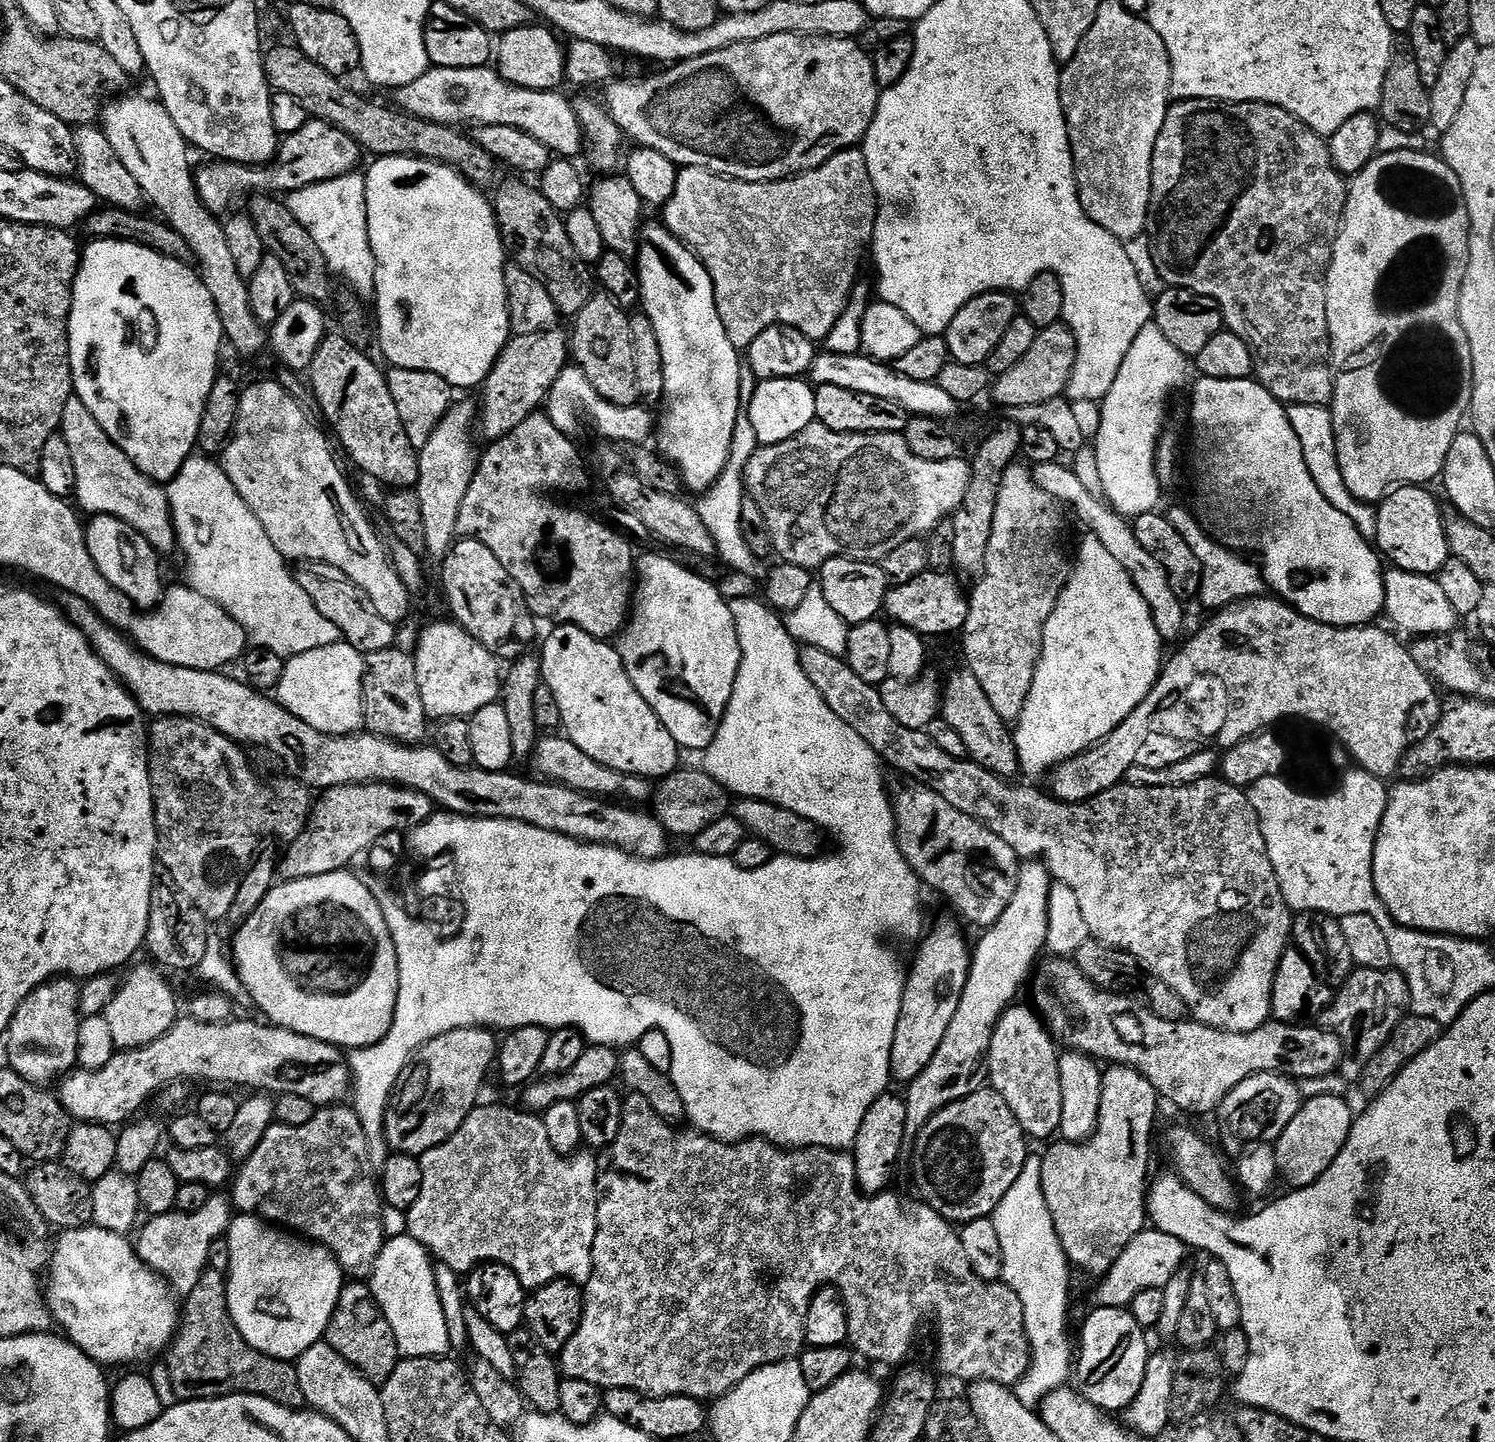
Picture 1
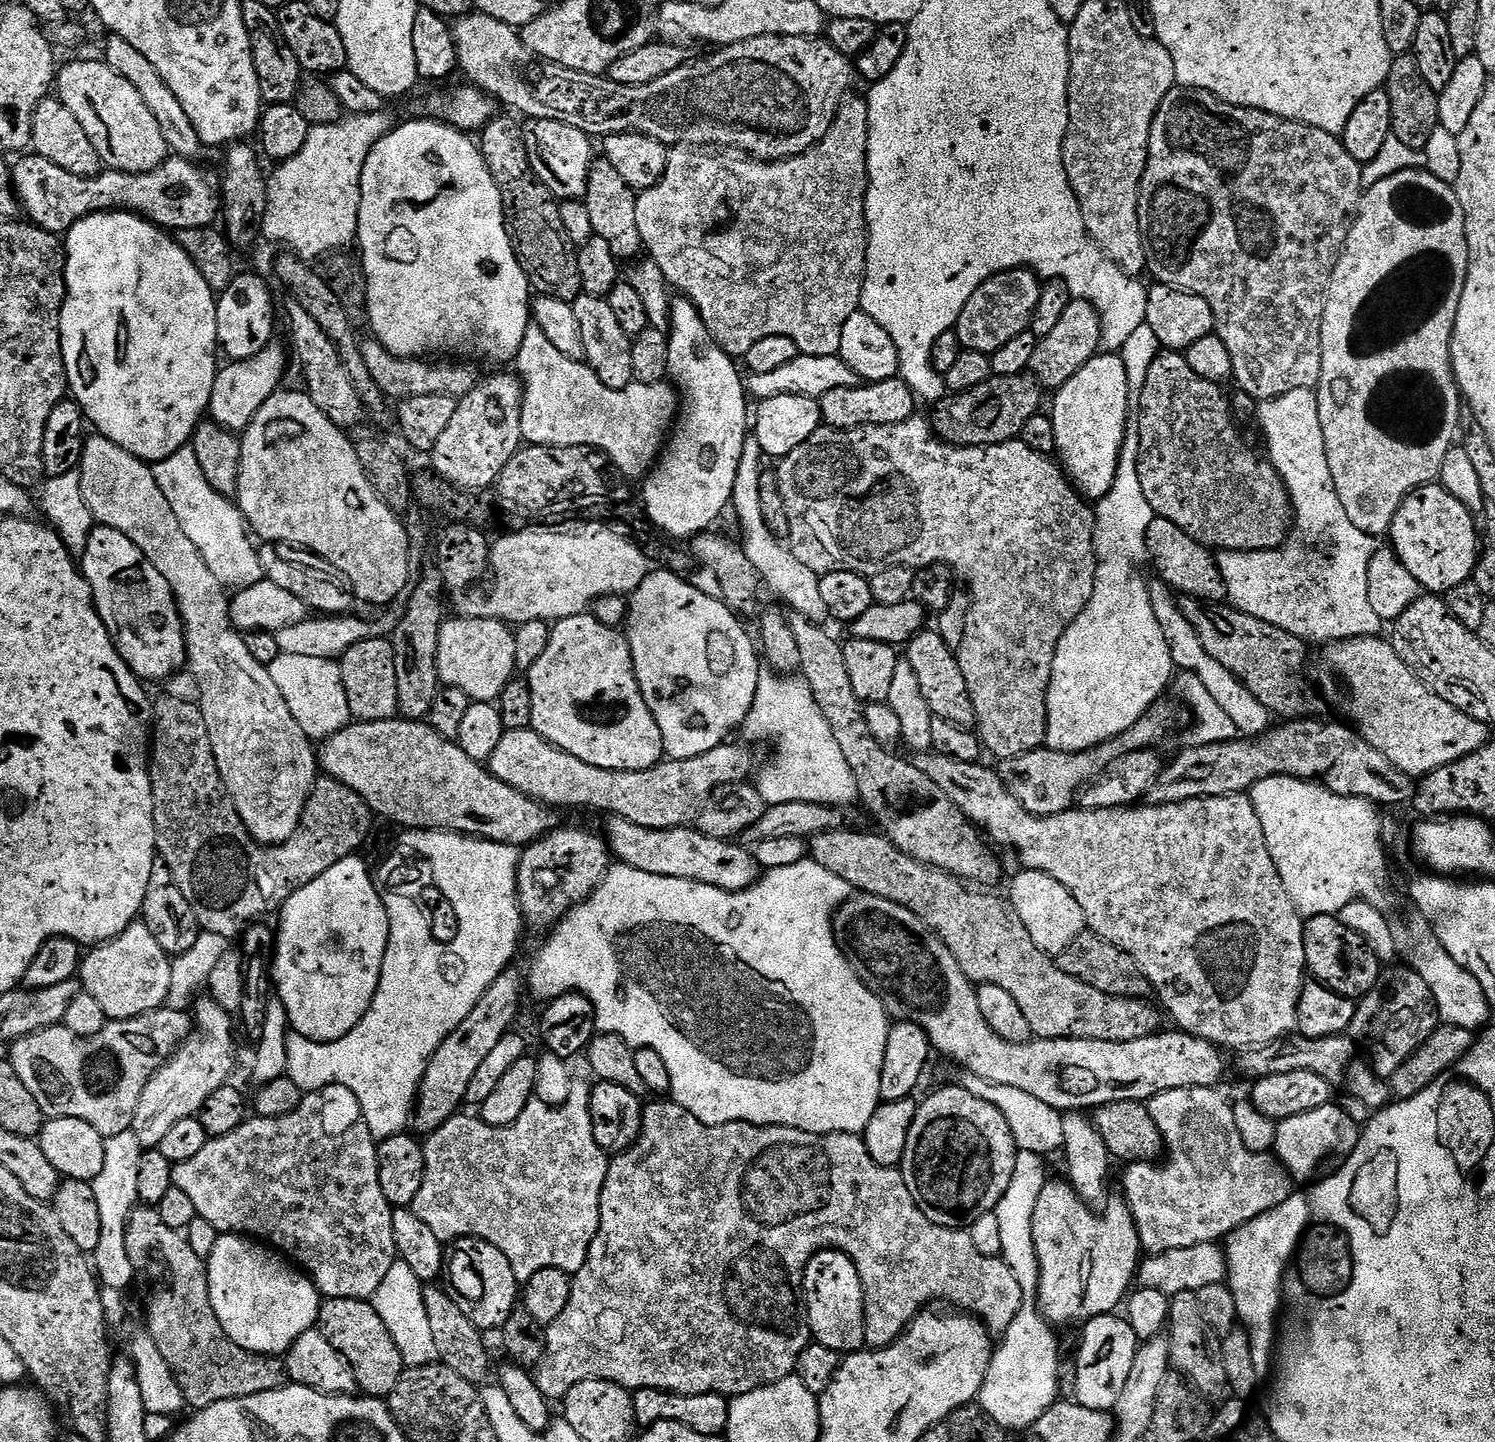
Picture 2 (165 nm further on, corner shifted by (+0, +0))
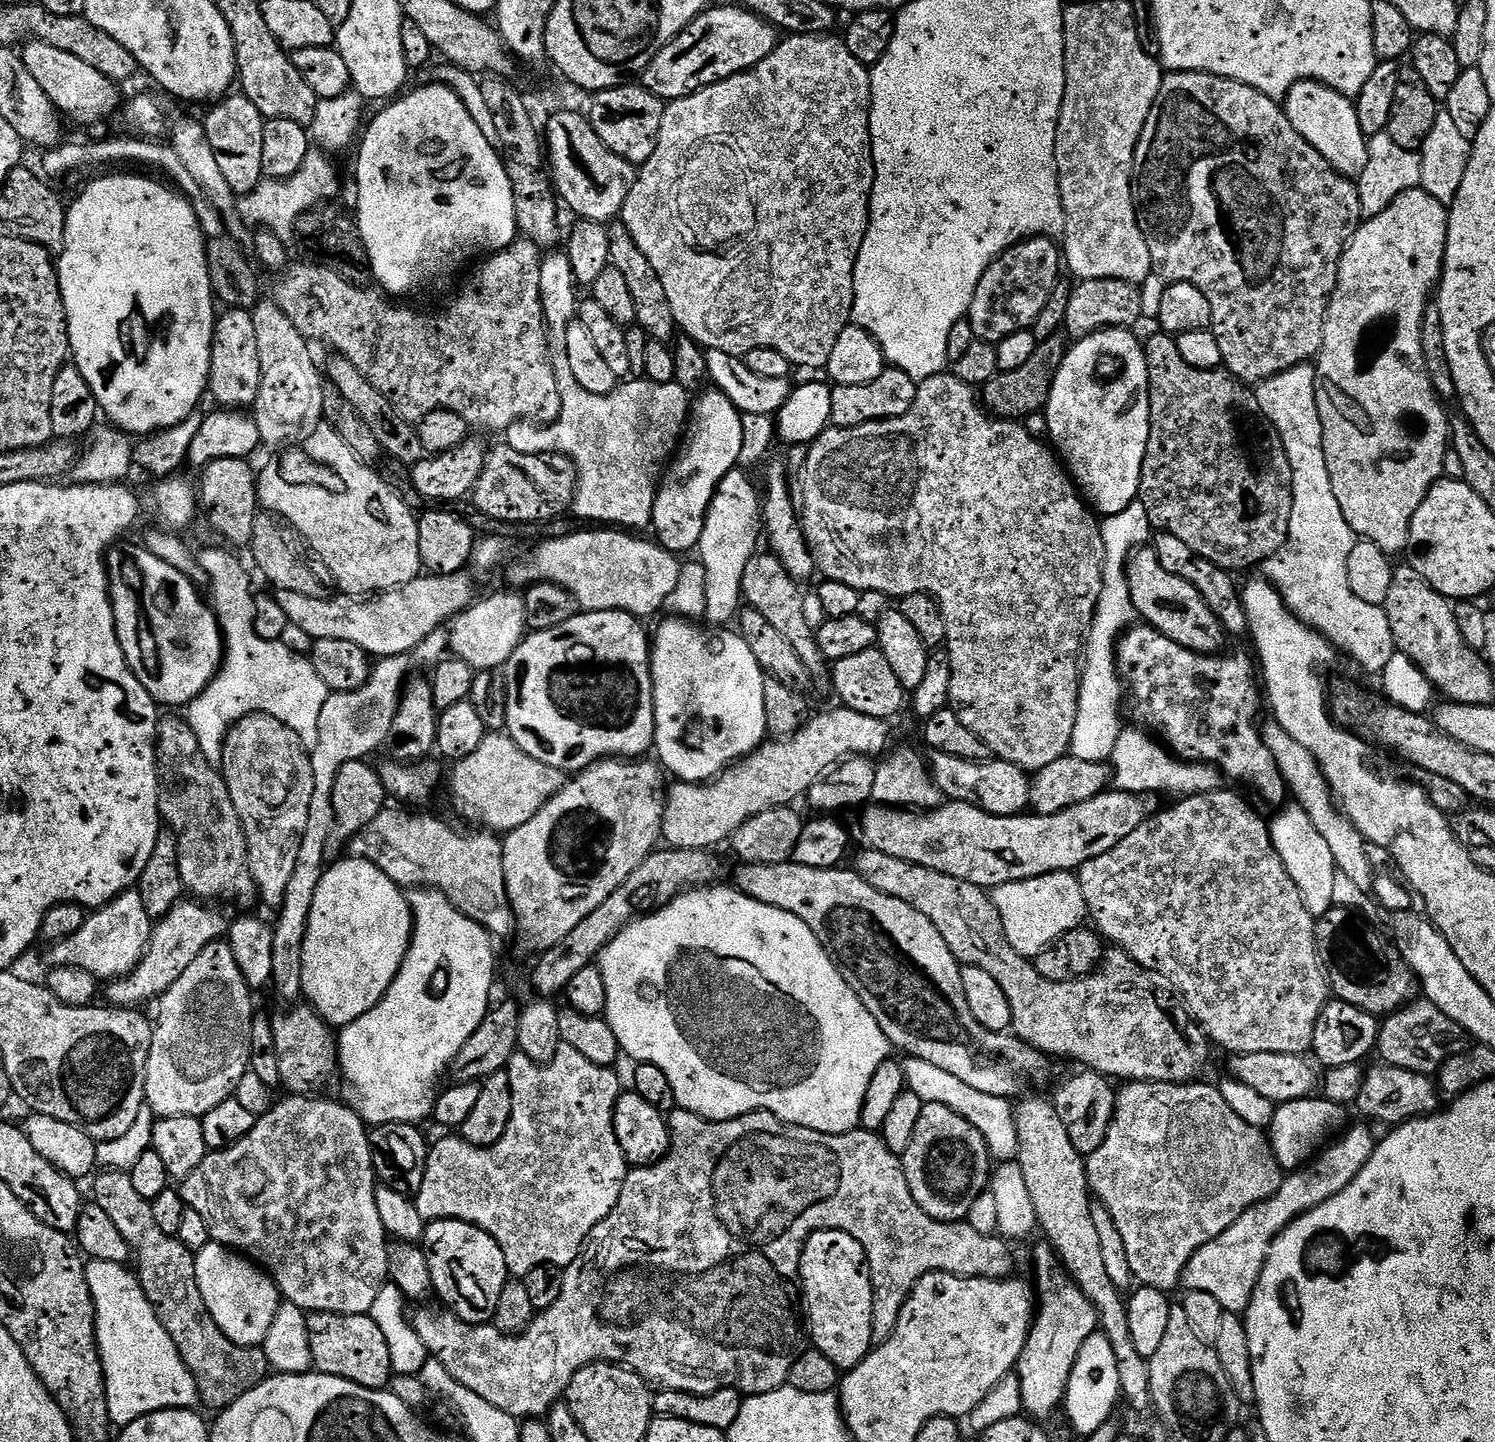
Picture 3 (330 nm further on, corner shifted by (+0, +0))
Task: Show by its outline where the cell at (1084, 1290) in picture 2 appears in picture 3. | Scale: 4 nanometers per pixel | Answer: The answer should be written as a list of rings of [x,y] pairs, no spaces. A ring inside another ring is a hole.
[[[1041,1243],[1036,1248],[1034,1279],[1038,1307],[1034,1312],[1032,1329],[1028,1332],[1028,1341],[1014,1369],[1015,1375],[1020,1377],[1023,1411],[1037,1422],[1044,1422],[1063,1405],[1074,1362],[1078,1362],[1078,1350],[1082,1350],[1082,1342],[1098,1330],[1096,1308],[1090,1298],[1070,1279],[1052,1244]]]

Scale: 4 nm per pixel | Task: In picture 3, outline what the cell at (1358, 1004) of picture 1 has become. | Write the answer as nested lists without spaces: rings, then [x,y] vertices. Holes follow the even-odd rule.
[[[1416,998],[1392,1015],[1383,1017],[1376,1047],[1383,1063],[1402,1070],[1436,1074],[1450,1057],[1465,1047],[1464,1041],[1466,1035],[1463,1029],[1457,1027],[1434,1002]]]

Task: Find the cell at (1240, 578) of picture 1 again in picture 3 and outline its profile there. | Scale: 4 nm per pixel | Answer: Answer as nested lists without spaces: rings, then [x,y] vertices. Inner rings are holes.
[[[1311,363],[1299,364],[1282,374],[1262,380],[1254,388],[1258,398],[1258,406],[1264,416],[1271,422],[1272,428],[1278,430],[1282,438],[1282,446],[1286,446],[1286,458],[1290,458],[1290,474],[1292,475],[1292,517],[1290,530],[1282,550],[1264,561],[1263,575],[1280,592],[1284,605],[1296,617],[1314,631],[1320,632],[1332,643],[1333,648],[1353,656],[1368,672],[1383,673],[1386,662],[1397,655],[1394,634],[1390,630],[1390,618],[1383,607],[1370,602],[1362,602],[1350,588],[1348,563],[1350,550],[1358,542],[1358,537],[1342,514],[1342,506],[1338,506],[1338,498],[1334,498],[1334,486],[1330,486],[1330,470],[1326,470],[1326,450],[1322,446],[1322,422],[1318,418],[1318,402],[1316,401],[1316,369]]]

